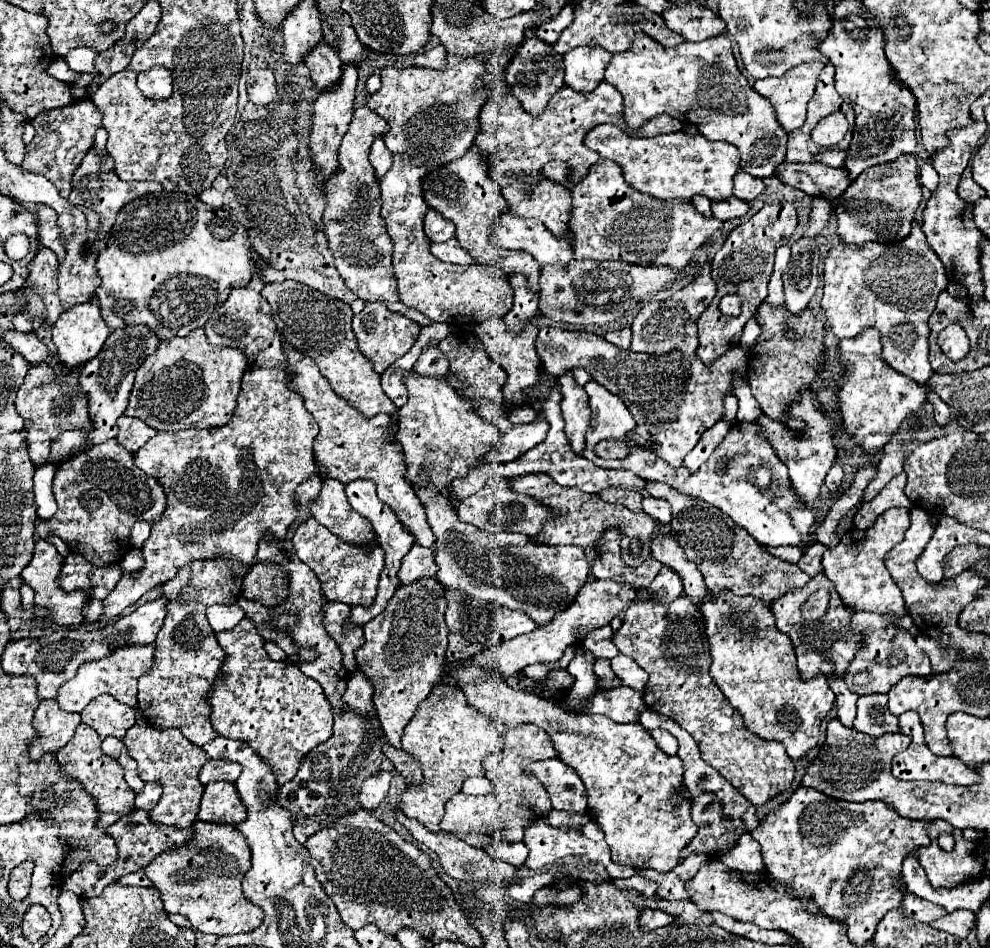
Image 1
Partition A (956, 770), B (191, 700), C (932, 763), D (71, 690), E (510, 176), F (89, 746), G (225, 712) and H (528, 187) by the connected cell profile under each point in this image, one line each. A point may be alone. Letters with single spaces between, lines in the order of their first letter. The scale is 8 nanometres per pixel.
A C
B
D
E H
F
G

